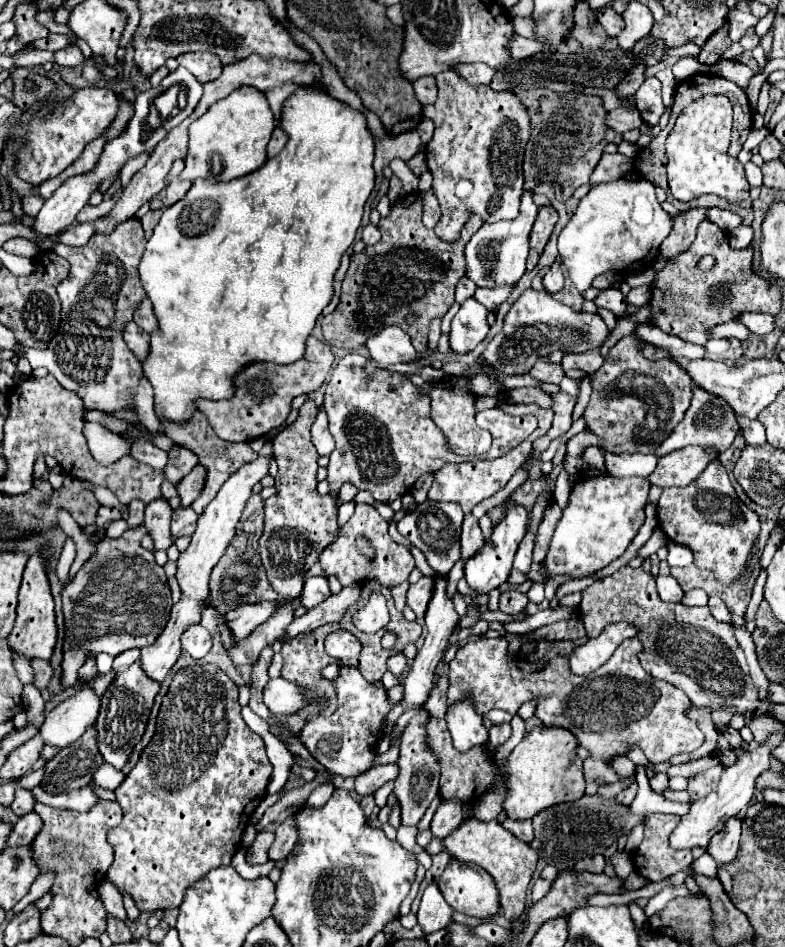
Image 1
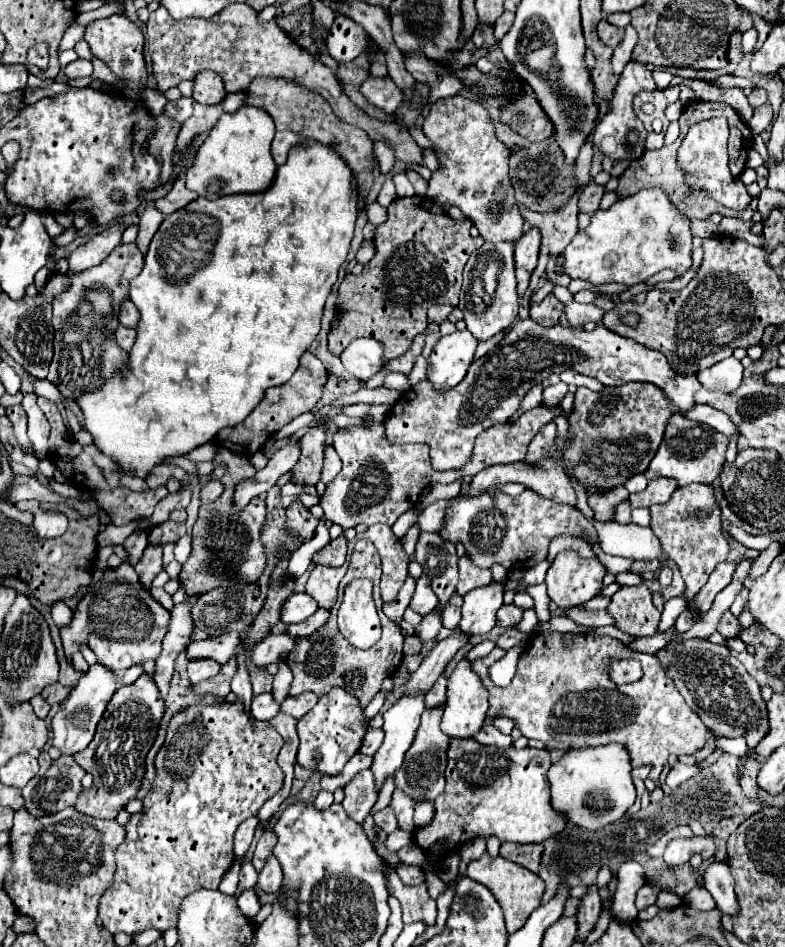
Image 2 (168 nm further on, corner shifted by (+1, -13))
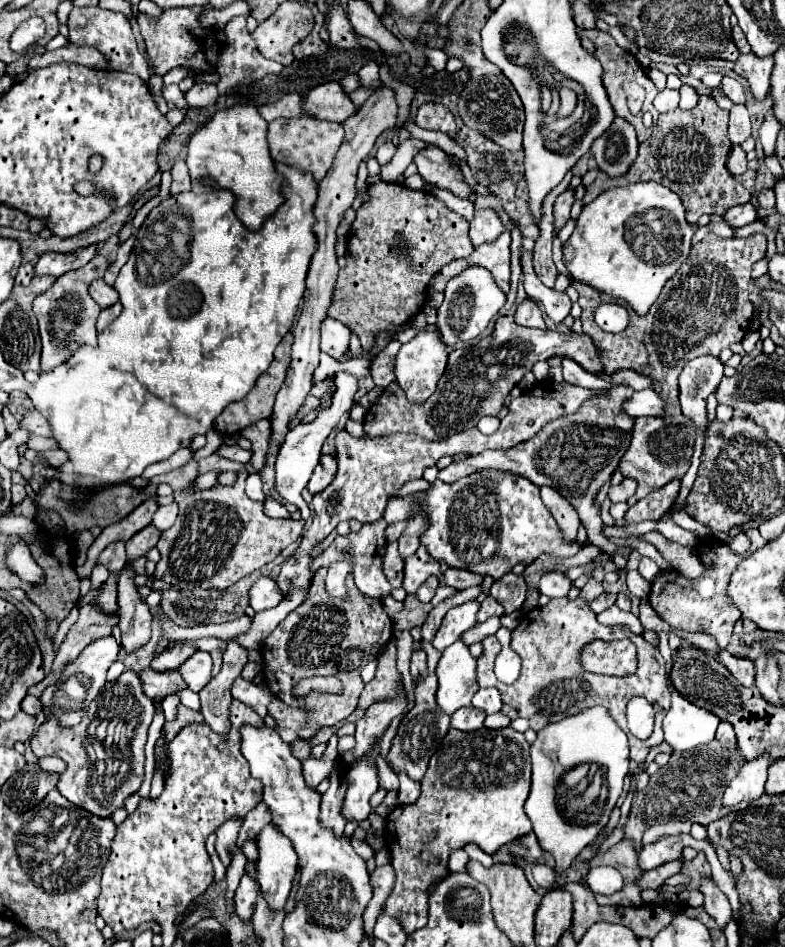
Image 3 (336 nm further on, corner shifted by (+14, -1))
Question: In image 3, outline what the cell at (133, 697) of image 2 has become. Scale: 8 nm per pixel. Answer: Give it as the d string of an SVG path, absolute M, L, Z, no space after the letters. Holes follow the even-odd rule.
M126 669L116 681L110 681L106 683L98 697L90 703L90 709L86 711L84 719L80 725L72 727L72 729L60 729L58 727L58 721L54 717L50 717L46 723L40 725L38 733L32 737L32 749L36 753L36 757L46 757L46 755L56 755L60 759L64 759L68 763L68 769L60 775L60 781L58 781L58 791L70 799L74 805L98 815L98 817L110 817L114 809L122 807L124 805L124 799L132 793L136 793L142 785L142 779L144 779L144 745L146 745L146 737L148 737L148 727L152 723L152 715L154 715L154 705L152 701L144 695L142 691L142 681L138 677L136 671L130 671ZM104 713L108 713L106 717L108 719L102 719L102 729L104 733L100 733L100 745L102 745L102 753L100 755L88 755L86 749L84 749L84 739L88 735L88 725L92 723L94 715L100 715L104 717Z

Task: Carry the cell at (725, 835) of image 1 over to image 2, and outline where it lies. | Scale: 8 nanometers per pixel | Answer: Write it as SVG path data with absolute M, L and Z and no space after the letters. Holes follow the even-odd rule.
M711 863L705 871L705 889L715 899L715 905L721 913L735 917L739 915L739 901L733 891L733 877L727 871L727 863Z

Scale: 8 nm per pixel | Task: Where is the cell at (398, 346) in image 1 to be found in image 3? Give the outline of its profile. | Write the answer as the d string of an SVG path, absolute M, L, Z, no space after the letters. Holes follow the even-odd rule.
M336 319L322 323L322 351L334 359L342 359L350 349L350 329Z

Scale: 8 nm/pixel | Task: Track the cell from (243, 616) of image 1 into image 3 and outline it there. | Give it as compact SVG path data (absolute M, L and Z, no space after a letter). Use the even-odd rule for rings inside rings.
M176 645L172 649L166 649L162 655L152 659L152 669L156 671L168 671L168 669L178 669L192 653L196 653L194 645Z

